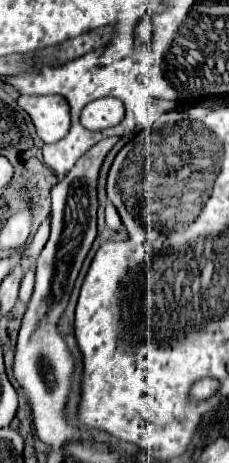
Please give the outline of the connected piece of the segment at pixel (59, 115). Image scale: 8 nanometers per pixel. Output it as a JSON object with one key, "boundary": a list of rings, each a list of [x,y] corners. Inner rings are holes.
{"boundary":[[[21,95],[17,103],[29,113],[45,143],[61,141],[69,131],[69,103],[61,95]]]}

